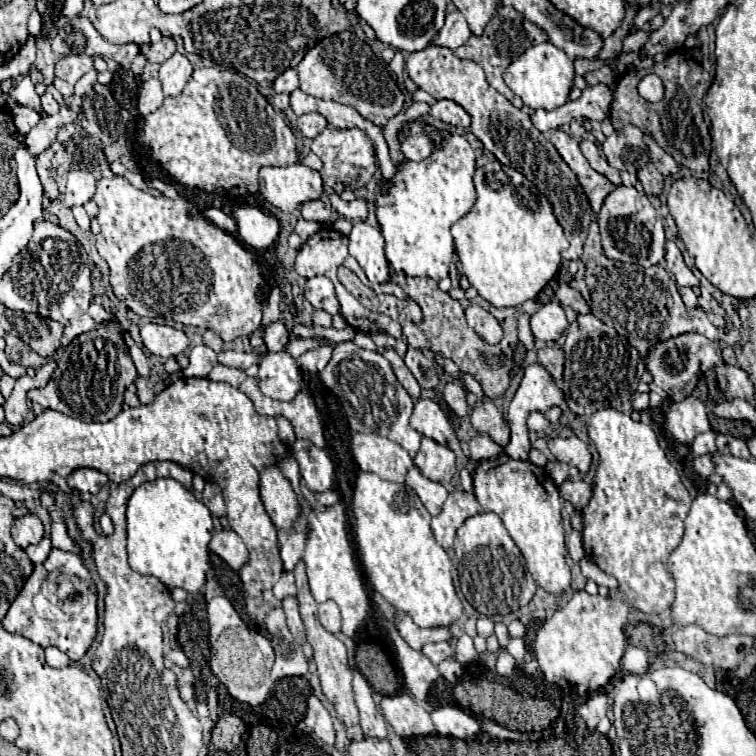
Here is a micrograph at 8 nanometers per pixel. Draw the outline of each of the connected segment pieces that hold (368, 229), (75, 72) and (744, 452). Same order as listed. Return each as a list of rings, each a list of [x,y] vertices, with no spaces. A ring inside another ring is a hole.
[[[356,222],[352,232],[348,234],[348,248],[372,284],[388,280],[388,260],[384,256],[384,238],[378,228],[366,222]]]
[[[88,54],[62,56],[54,66],[56,78],[62,78],[70,84],[76,84],[88,70],[92,70],[92,58]]]
[[[732,438],[728,440],[728,448],[732,452],[732,456],[738,456],[738,458],[750,458],[750,452],[748,452],[748,446],[742,438]]]

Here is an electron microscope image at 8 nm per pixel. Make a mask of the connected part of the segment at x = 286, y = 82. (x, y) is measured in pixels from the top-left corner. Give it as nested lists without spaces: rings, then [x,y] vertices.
[[[288,68],[286,72],[282,72],[276,80],[274,80],[274,92],[284,92],[284,94],[290,94],[292,90],[298,88],[298,74],[294,68]]]

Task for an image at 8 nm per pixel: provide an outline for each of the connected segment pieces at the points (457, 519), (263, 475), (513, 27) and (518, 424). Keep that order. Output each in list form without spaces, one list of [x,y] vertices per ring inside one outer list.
[[[456,488],[448,500],[444,502],[442,506],[442,512],[432,518],[432,530],[434,530],[434,536],[436,536],[436,542],[448,550],[452,548],[452,542],[454,542],[454,536],[456,536],[456,530],[462,526],[462,522],[470,516],[476,516],[480,514],[482,508],[478,504],[478,500],[474,498],[474,494],[462,490],[462,488]]]
[[[276,464],[260,472],[260,496],[274,526],[290,530],[300,514],[300,506],[290,482]]]
[[[502,6],[502,8],[498,8],[496,16],[486,24],[484,34],[482,34],[482,36],[472,36],[472,38],[464,44],[464,48],[466,48],[466,56],[468,56],[470,60],[474,60],[478,66],[482,66],[482,70],[486,72],[488,84],[494,86],[500,94],[504,94],[508,100],[514,102],[514,98],[516,98],[514,92],[512,92],[512,90],[504,84],[504,80],[502,80],[504,70],[510,66],[512,60],[516,60],[520,54],[524,54],[530,46],[542,44],[546,42],[546,40],[548,40],[548,34],[546,34],[540,26],[528,22],[528,20],[526,20],[522,14],[518,14],[514,8]]]
[[[534,362],[530,366],[524,368],[524,378],[520,382],[520,388],[516,390],[514,394],[514,400],[510,402],[510,408],[508,408],[508,420],[510,420],[510,428],[512,428],[512,438],[510,438],[510,444],[504,448],[504,452],[510,456],[510,458],[516,458],[516,460],[526,460],[528,458],[528,452],[530,452],[530,440],[528,440],[528,428],[526,428],[526,418],[532,410],[550,410],[552,406],[560,406],[564,408],[564,394],[562,390],[556,386],[554,378],[550,376],[550,372]]]

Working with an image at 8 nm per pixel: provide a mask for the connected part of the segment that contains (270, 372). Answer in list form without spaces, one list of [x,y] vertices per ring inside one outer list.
[[[286,350],[264,354],[258,374],[258,384],[264,396],[288,402],[300,392],[300,380],[300,368]]]

